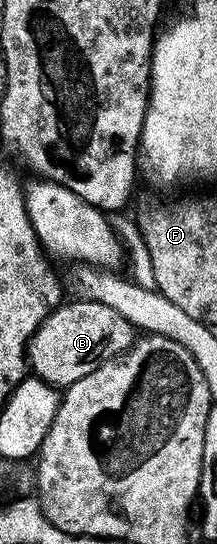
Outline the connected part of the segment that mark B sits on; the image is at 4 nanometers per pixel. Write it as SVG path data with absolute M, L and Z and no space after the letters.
M87 299L62 302L37 327L26 347L26 360L36 378L64 389L93 373L99 365L132 347L137 331L113 307Z

